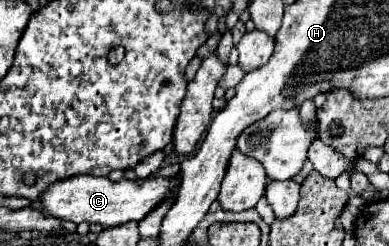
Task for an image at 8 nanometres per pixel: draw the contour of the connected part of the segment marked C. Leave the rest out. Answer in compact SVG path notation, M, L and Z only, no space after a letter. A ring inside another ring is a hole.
M81 174L77 178L67 178L63 182L53 182L45 194L41 194L39 202L45 214L59 218L59 220L71 220L75 224L89 222L89 224L101 224L103 228L119 226L125 222L139 222L145 218L147 212L151 212L161 200L165 200L165 194L173 188L173 178L145 178L145 180L127 180L121 178L119 182L111 182L109 178L95 178L89 174Z

